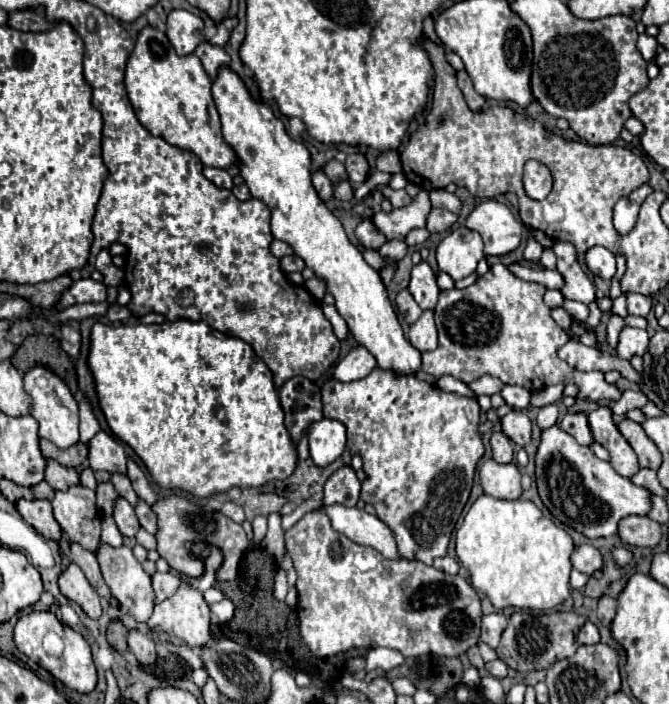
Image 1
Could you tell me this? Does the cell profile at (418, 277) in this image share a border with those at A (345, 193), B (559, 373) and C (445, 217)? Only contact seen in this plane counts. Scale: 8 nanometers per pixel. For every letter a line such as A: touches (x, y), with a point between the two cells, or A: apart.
A: apart
B: touches (437, 300)
C: apart

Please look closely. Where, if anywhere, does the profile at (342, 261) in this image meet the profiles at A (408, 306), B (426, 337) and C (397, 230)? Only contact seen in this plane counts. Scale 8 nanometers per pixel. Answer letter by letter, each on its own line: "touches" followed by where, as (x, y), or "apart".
A: touches (397, 312)
B: touches (412, 345)
C: apart

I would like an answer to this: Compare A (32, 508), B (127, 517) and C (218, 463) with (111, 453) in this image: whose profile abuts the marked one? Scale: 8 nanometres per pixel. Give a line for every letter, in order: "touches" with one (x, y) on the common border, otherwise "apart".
A: apart
B: apart
C: touches (118, 438)

